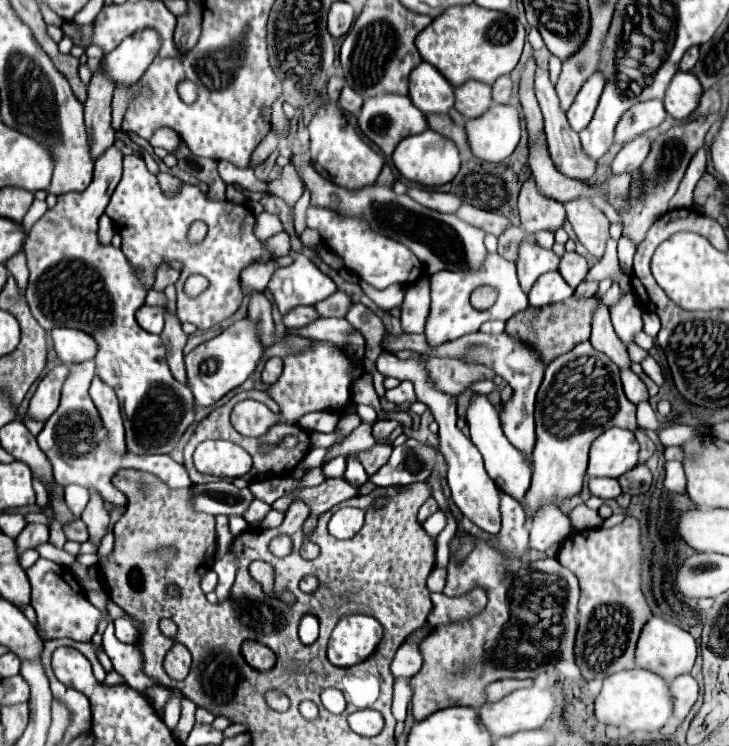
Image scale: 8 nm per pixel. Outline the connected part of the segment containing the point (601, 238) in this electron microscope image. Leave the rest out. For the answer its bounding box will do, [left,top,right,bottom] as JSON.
[564,198,610,258]

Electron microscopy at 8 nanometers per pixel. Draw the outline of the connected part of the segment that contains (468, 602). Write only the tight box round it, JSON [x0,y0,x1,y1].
[428,588,488,626]

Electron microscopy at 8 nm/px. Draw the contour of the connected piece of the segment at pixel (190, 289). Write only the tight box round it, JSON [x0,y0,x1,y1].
[186,276,208,296]

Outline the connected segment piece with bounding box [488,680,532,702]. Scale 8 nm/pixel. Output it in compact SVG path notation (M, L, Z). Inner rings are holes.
M502 680L488 686L488 702L498 702L518 688L530 688L532 680Z

